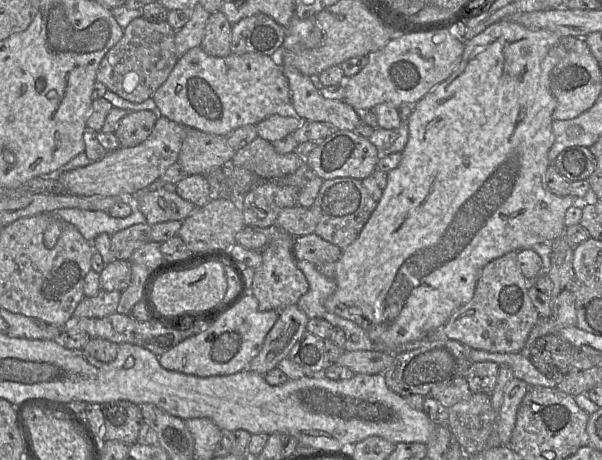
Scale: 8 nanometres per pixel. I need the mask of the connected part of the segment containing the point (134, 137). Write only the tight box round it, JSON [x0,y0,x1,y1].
[114,111,158,147]

